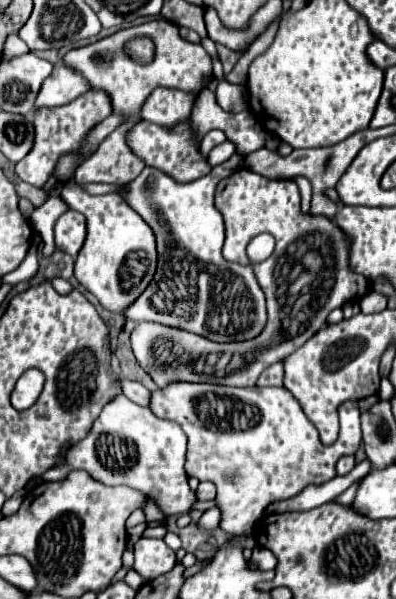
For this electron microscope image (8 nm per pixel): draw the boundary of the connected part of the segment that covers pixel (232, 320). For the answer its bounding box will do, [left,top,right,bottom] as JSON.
[120,154,266,342]

